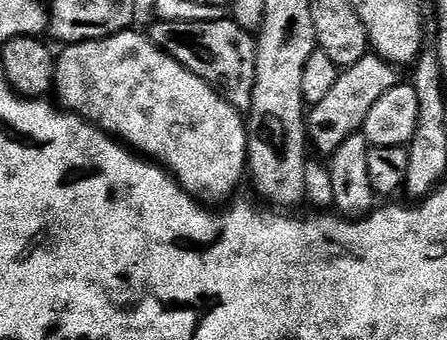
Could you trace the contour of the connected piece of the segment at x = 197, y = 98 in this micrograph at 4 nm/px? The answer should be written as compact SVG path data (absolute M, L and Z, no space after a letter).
M127 31L104 39L68 45L57 54L54 80L56 101L67 113L76 113L91 125L113 135L133 152L159 164L190 194L203 202L226 203L235 196L242 173L247 172L247 122L214 86L188 71L174 57L150 42L145 32Z

